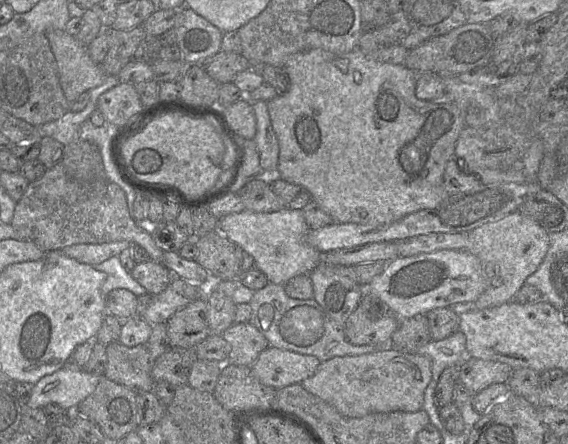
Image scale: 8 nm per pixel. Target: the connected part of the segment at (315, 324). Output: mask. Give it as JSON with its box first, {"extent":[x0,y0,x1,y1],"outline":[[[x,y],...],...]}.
{"extent":[250,283,383,362],"outline":[[[268,283],[255,291],[250,305],[250,322],[266,337],[269,346],[305,355],[313,355],[320,362],[334,357],[357,356],[372,353],[383,347],[353,345],[347,341],[344,326],[336,323],[326,311],[312,299],[293,299],[285,292],[284,285]]]}

